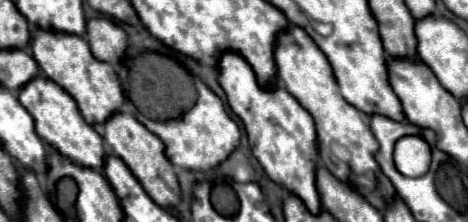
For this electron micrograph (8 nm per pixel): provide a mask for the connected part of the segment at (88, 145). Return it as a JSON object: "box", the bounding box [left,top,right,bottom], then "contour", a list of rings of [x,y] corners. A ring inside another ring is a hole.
{"box":[19,75,105,171],"contour":[[[39,75],[19,89],[19,101],[35,119],[35,129],[45,143],[49,143],[63,157],[67,157],[69,161],[81,167],[89,167],[97,171],[103,167],[105,163],[103,137],[91,125],[85,123],[75,99],[71,99],[71,95],[67,95],[67,91],[63,91],[57,83],[51,83],[51,79]]]}

